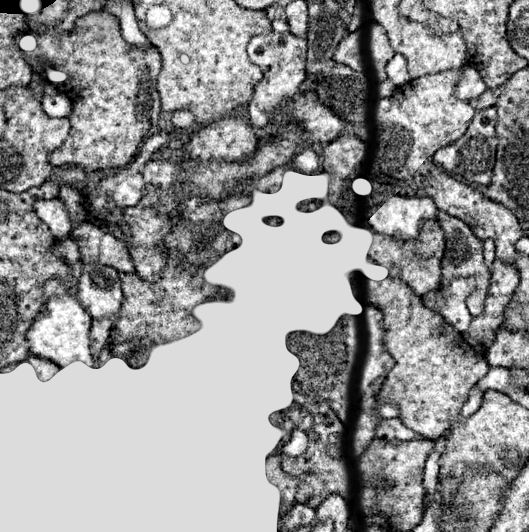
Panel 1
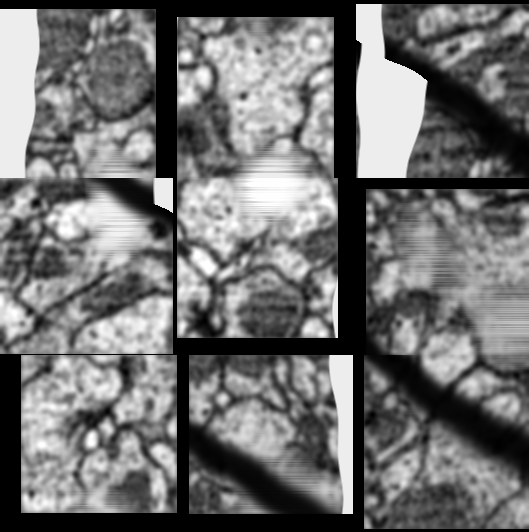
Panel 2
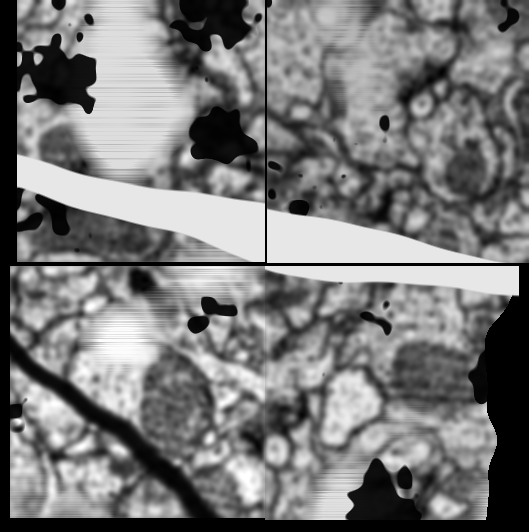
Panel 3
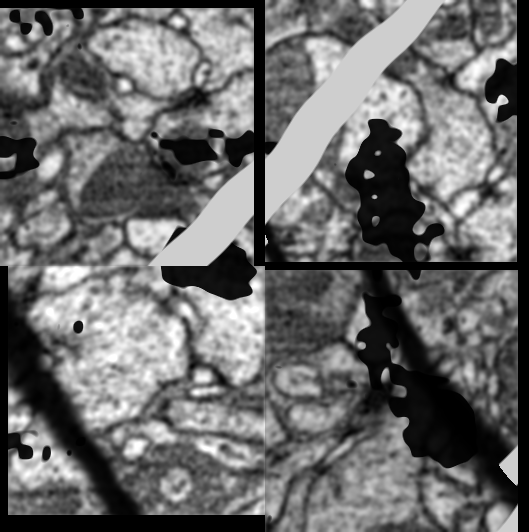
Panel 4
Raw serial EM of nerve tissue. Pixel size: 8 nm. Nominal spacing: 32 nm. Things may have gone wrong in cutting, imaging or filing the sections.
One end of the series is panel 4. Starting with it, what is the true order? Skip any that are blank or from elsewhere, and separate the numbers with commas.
4, 2, 3, 1

